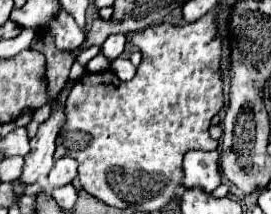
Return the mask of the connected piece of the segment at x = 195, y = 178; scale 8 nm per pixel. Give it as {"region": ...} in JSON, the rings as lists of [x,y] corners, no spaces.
{"region":[[[189,150],[183,158],[183,178],[181,186],[193,188],[203,186],[207,192],[213,192],[221,184],[219,152],[201,152]]]}

